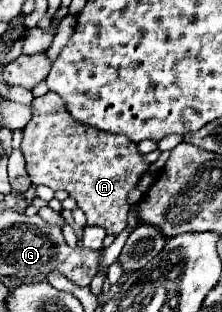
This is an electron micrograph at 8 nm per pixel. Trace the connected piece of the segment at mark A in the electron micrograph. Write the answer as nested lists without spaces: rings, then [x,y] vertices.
[[[48,92],[46,96],[32,100],[32,120],[24,128],[20,150],[32,184],[66,190],[76,200],[78,208],[84,210],[88,226],[102,226],[114,236],[128,226],[128,194],[150,170],[138,144],[128,136],[108,134],[94,126],[80,126],[80,122],[64,110],[64,100],[58,94]]]

